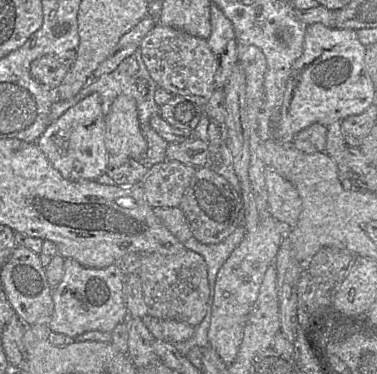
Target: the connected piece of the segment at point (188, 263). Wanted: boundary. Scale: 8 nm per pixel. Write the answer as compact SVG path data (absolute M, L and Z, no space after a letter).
M184 248L174 255L143 255L139 276L147 315L159 320L184 322L192 327L203 321L207 312L210 286L207 264L200 254Z

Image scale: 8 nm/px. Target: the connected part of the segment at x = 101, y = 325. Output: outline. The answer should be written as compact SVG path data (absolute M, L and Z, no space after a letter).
M65 259L63 279L52 292L53 315L49 321L50 331L71 339L90 331L112 333L128 317L124 276L119 264L93 269L85 268L73 259Z

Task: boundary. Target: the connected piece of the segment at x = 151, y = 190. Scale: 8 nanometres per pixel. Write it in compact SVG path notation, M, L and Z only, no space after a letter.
M164 160L149 167L141 183L147 203L154 208L179 207L196 167Z

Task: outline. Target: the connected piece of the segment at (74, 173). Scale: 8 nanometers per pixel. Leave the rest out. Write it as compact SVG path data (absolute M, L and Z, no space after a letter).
M92 93L48 124L36 144L60 174L73 181L96 181L106 172L109 153L105 144L105 116L98 93Z

